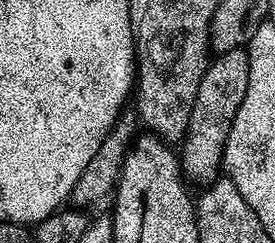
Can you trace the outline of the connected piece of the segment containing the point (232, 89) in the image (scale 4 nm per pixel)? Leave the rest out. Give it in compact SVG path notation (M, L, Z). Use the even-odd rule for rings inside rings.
M243 47L221 51L209 62L190 113L188 134L182 140L184 152L181 150L178 155L185 180L192 182L193 179L199 185L211 185L221 178L224 146L230 137L230 125L234 125L234 113L238 113L238 105L242 105L242 97L246 97L249 81L250 61Z

